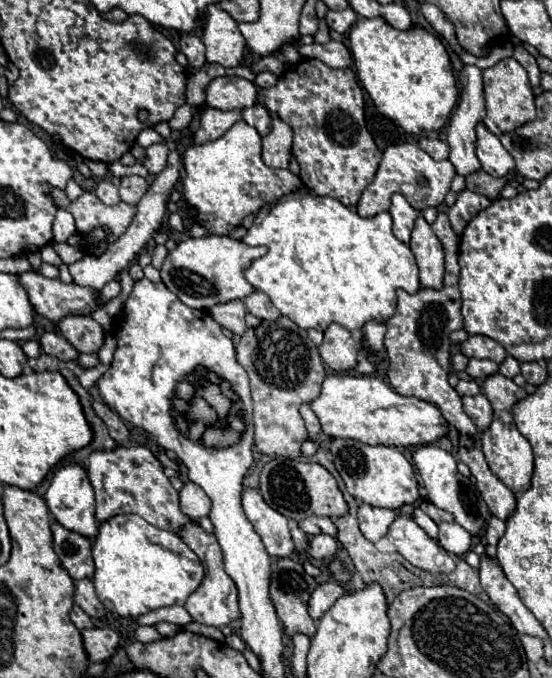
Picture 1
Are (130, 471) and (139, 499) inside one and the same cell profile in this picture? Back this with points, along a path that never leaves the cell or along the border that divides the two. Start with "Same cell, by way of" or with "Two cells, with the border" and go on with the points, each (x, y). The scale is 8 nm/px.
Same cell, by way of (135, 485)

